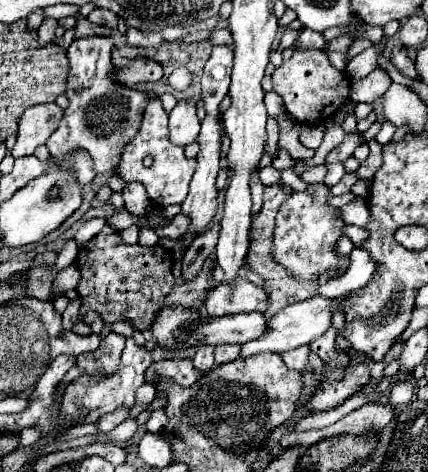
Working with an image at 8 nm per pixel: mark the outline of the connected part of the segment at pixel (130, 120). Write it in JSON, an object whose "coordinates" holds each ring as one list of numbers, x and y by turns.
{"coordinates":[[87,36,75,40,67,48,67,58,71,62,67,98,71,104,63,112,57,130,47,140,51,156,65,156,67,152,73,152,77,148,85,150,93,160,95,172,99,174,111,174,119,166,121,152,137,134,143,110,149,102,149,94,125,88,109,78,109,72,113,70,111,50,113,40,109,36]]}

